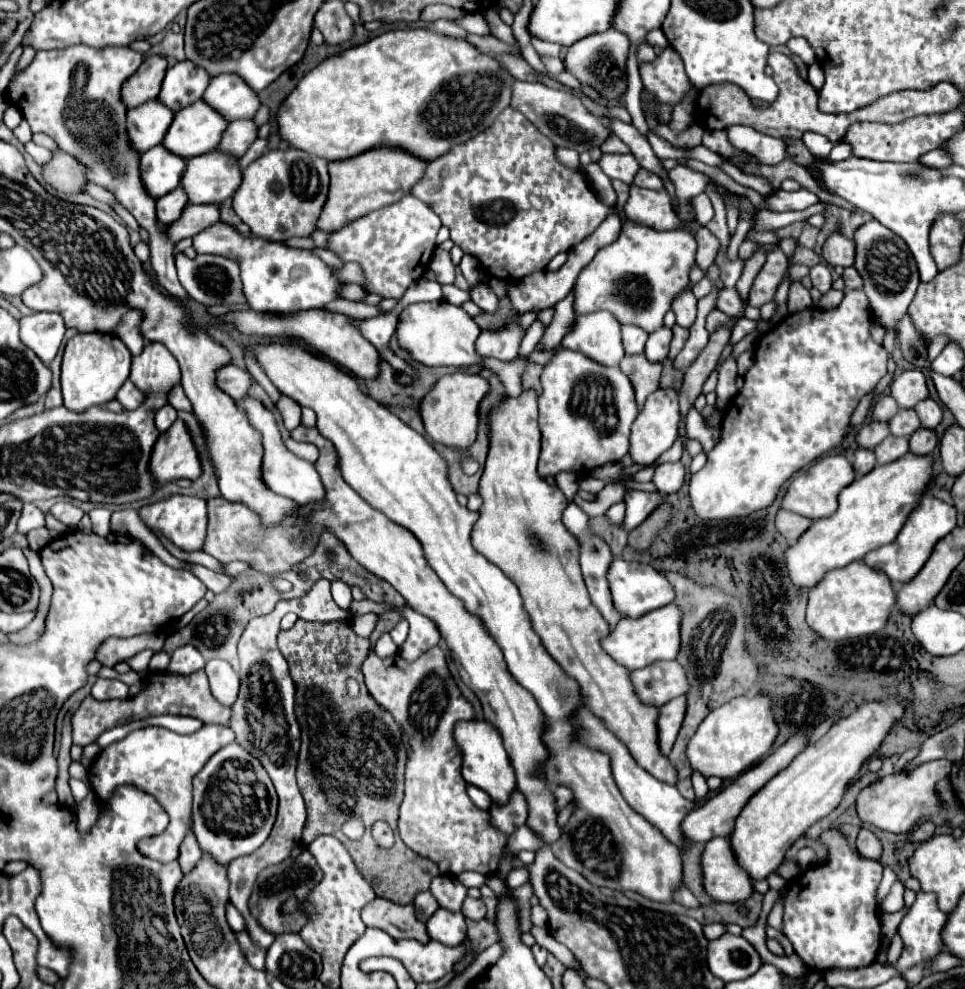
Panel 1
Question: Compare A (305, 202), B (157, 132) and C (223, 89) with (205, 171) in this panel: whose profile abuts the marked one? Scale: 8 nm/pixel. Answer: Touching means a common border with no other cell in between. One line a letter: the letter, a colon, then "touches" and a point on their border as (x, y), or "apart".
A: touches (240, 185)
B: apart
C: apart

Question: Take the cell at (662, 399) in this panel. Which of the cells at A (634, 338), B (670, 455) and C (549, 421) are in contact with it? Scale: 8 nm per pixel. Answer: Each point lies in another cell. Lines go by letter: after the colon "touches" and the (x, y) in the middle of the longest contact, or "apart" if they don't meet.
A: apart
B: touches (664, 451)
C: touches (630, 431)

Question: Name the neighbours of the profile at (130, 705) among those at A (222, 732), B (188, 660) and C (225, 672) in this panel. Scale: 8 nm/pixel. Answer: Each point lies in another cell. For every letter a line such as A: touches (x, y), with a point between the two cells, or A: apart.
A: touches (216, 723)
B: touches (183, 675)
C: touches (211, 690)

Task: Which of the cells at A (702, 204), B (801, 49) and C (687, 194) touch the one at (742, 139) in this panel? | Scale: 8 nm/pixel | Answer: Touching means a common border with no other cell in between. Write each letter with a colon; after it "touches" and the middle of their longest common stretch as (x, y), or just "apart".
A: apart
B: apart
C: apart

